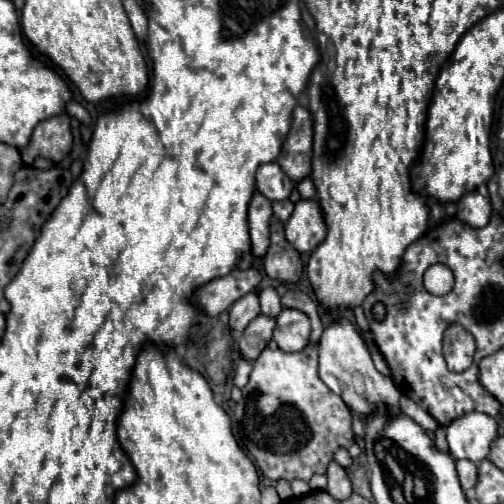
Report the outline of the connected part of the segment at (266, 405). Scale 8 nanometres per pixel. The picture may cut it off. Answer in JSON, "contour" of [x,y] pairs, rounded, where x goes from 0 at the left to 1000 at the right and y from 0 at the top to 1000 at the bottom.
{"contour":[[[615,681],[591,700],[567,700],[560,692],[528,688],[520,704],[504,716],[496,756],[480,768],[480,792],[464,812],[464,827],[472,835],[476,871],[488,895],[520,931],[524,946],[544,954],[552,950],[615,954],[619,942],[647,938],[651,919],[663,915],[667,891],[694,887],[706,879],[694,812],[631,748],[631,681]]]}

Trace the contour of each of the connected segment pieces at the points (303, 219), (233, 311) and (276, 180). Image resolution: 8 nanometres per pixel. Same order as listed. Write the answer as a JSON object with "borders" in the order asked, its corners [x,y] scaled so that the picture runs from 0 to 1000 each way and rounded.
{"borders":[[[[595,395],[567,442],[567,478],[591,502],[619,502],[647,470],[647,442],[619,395]]],[[[492,581],[456,609],[456,653],[480,661],[500,633],[516,625],[516,601],[508,581]]],[[[528,323],[508,339],[508,375],[536,399],[563,399],[579,383],[583,363],[552,323]]]]}

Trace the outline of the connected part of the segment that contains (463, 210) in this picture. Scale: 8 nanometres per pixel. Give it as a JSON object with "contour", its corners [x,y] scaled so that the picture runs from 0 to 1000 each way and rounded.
{"contour":[[[929,379],[929,387],[921,387],[921,395],[909,399],[905,431],[937,450],[960,450],[972,435],[972,423],[972,395],[948,379]]]}

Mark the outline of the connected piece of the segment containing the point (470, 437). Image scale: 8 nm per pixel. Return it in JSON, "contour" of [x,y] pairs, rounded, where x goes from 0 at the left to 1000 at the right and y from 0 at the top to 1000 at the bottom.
{"contour":[[[925,819],[885,847],[893,903],[952,919],[968,907],[972,879],[984,867],[984,831],[960,819]]]}

